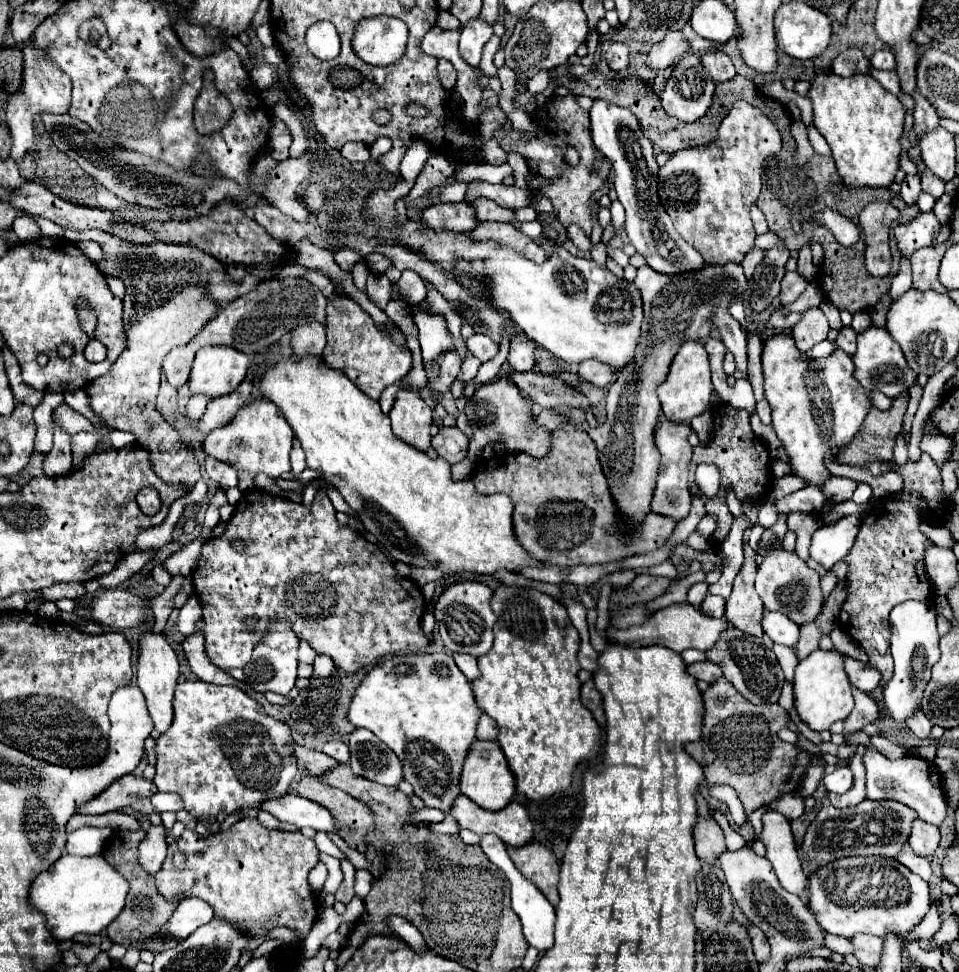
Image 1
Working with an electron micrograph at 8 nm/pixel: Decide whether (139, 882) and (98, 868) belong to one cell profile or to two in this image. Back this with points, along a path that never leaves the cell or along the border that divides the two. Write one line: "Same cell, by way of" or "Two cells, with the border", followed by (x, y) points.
Two cells, with the border (103, 854), (104, 858), (129, 882), (129, 892), (125, 908), (106, 928), (104, 933)

